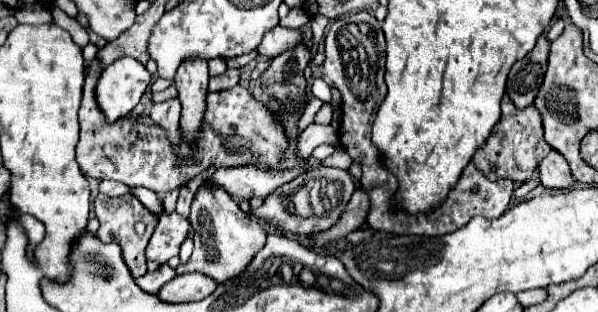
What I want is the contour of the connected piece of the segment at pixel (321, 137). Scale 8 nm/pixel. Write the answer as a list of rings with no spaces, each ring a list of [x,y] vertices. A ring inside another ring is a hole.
[[[310,123],[302,135],[300,135],[300,143],[298,143],[298,157],[310,157],[312,151],[322,145],[322,143],[338,143],[338,133],[334,131],[332,125],[318,125],[318,123]]]

